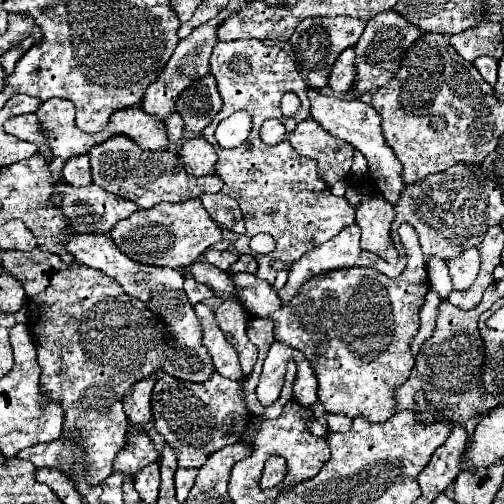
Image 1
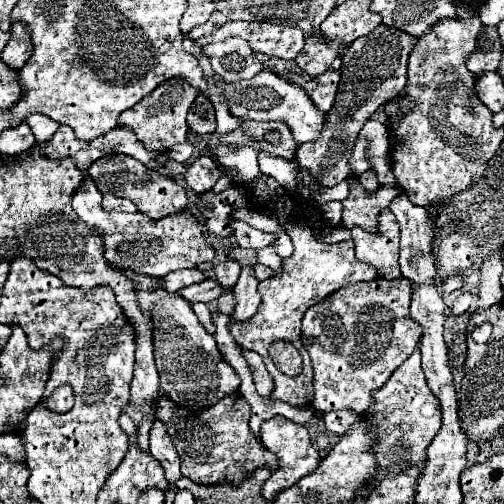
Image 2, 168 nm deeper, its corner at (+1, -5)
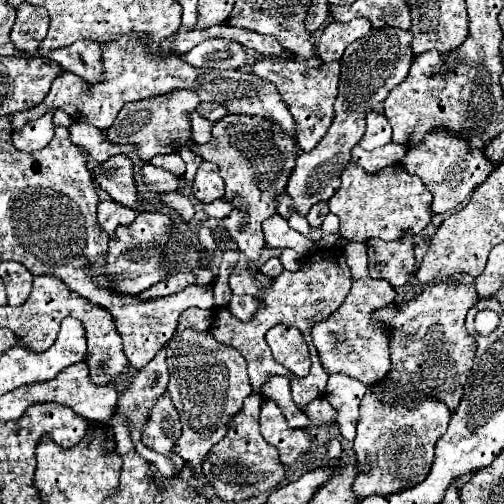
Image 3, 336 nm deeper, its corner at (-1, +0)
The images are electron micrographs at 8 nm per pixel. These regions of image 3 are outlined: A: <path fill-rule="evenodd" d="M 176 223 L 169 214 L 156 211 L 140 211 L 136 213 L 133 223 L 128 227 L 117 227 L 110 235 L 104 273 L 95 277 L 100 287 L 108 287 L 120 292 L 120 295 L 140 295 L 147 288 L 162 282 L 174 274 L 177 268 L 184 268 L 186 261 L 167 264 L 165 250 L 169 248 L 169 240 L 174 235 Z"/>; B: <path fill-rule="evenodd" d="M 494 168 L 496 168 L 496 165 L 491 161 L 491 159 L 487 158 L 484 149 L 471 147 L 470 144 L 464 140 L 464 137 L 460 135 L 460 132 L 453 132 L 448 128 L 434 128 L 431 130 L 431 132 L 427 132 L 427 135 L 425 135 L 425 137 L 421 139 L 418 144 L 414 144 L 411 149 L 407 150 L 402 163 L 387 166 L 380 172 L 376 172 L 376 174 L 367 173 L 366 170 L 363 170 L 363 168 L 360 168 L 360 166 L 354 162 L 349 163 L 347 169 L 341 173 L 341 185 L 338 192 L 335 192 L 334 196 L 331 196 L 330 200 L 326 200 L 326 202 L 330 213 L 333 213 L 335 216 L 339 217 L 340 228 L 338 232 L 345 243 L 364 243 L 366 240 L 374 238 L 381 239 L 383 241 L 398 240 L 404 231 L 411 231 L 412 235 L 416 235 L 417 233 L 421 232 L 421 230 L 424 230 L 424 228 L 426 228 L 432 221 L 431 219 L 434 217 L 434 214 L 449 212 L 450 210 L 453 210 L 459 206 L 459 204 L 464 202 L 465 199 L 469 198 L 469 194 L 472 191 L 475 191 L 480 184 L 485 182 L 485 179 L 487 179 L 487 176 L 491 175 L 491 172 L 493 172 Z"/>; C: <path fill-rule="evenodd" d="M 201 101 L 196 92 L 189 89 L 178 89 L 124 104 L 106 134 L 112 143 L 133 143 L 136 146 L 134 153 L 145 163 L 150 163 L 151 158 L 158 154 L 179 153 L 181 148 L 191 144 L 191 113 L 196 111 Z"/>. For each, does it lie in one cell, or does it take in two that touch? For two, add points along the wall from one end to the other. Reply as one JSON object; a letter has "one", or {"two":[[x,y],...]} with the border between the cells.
{"A":"one","B":{"two":[[402,163],[402,167],[416,175],[431,194],[430,207],[434,213]]},"C":"one"}

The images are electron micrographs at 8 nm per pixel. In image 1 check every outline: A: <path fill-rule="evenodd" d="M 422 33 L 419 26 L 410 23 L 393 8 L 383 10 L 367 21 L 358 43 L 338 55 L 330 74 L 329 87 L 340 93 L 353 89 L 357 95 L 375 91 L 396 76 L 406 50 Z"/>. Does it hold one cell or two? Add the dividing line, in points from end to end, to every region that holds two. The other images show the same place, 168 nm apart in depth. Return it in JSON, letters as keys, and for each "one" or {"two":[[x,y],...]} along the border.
{"A":{"two":[[354,47],[357,80],[353,88]]}}

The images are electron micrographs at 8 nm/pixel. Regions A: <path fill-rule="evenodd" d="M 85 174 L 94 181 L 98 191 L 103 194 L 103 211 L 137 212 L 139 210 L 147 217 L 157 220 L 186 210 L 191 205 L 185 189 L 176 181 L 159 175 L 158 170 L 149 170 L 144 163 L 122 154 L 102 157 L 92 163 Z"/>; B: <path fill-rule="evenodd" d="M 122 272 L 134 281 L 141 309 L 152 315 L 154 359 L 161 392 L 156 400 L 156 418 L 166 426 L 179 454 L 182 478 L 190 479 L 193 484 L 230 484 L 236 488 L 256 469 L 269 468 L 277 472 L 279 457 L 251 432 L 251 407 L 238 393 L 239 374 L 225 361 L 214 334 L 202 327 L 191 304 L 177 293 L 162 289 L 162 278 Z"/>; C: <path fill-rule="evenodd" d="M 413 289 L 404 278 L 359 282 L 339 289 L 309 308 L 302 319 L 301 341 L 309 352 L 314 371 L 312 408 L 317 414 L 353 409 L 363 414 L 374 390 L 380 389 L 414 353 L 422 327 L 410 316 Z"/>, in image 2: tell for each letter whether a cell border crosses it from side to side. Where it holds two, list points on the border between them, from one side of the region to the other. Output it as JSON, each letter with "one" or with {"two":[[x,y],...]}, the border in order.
{"A":{"two":[[103,196],[110,193],[128,198],[137,210]]},"B":{"two":[[237,392],[232,392],[214,404],[200,410],[181,407],[168,397],[161,395]]},"C":"one"}

